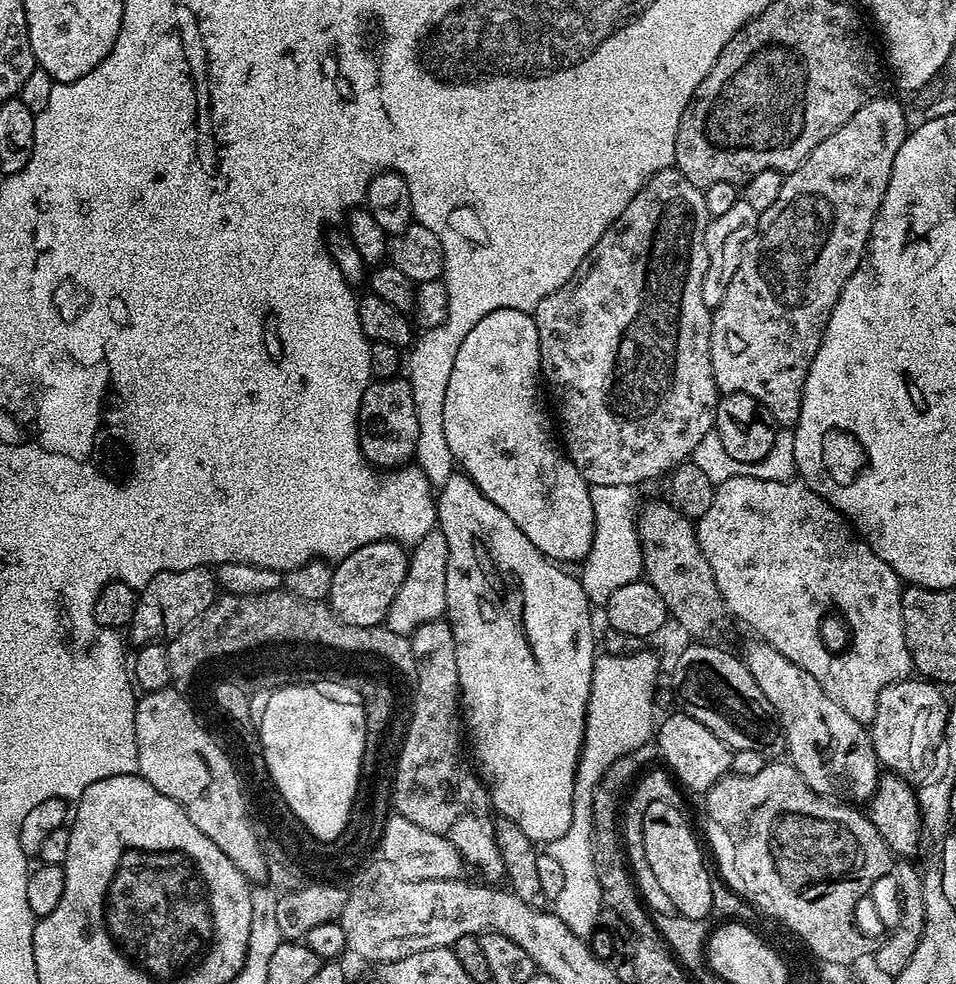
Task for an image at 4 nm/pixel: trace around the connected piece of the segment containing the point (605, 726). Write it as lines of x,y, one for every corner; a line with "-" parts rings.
616,699
612,700
588,700
588,709
586,710
586,718
584,719
584,742
580,749
580,758
576,765
576,781
574,782
574,790
572,791
572,821
570,822
570,830
566,830
566,834
562,834
562,838
558,838
554,842
554,855
558,858
558,862
562,865
562,878
566,881
566,886
562,886
562,890
558,894
558,898
554,901
554,911
556,917
562,922
566,922
566,926
571,930
573,934
581,938
588,938
588,935
595,930
596,924
598,928
598,921
602,916
603,896
602,890
599,888
598,875
595,869
595,851
593,841
593,829
592,829
592,792
595,791
603,775
606,774
607,768
611,766
616,759
622,758
624,755
631,754
632,751
638,750
642,745
649,743
654,736
654,716
644,716
640,719
640,724
624,724
624,716
620,716
620,708
616,708

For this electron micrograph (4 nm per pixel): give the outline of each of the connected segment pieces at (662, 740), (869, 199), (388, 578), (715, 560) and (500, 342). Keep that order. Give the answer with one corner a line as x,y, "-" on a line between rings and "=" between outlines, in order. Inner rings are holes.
677,710
661,724
659,721
654,740
659,747
659,755
663,762
665,760
668,763
667,771
692,792
707,793
708,789
714,787
723,776
729,775
733,749
721,742
706,726
702,726
702,722
698,722
683,710
=
877,95
846,126
838,126
826,142
818,142
811,154
785,175
782,194
778,194
774,206
760,213
756,232
745,242
742,262
738,262
730,286
726,286
726,298
712,312
710,362
721,393
750,394
777,425
794,426
798,422
810,362
814,362
814,354
818,354
818,346
824,341
830,314
846,282
868,251
868,239
894,170
894,158
909,131
903,106
888,96
=
379,540
342,558
332,569
330,594
326,601
333,614
350,626
383,625
390,602
408,569
409,553
394,540
=
753,476
730,478
726,482
716,485
716,497
714,502
710,502
710,510
706,510
706,514
702,514
702,518
695,521
694,527
698,542
702,546
702,554
706,554
706,562
710,562
710,570
716,579
720,597
724,599
725,609
731,615
733,612
742,623
749,624
756,631
753,633
759,639
774,646
774,650
778,650
778,654
782,654
790,662
794,662
794,666
802,666
802,670
806,670
806,674
814,674
814,678
818,678
822,690
826,690
826,694
830,694
830,698
837,700
842,706
842,710
846,710
846,714
850,714
850,718
854,718
859,724
871,725
878,710
878,698
882,694
882,690
886,690
886,686
899,684
900,681
909,679
914,672
902,618
902,581
896,572
890,570
890,566
886,566
886,562
882,562
882,558
878,558
878,554
874,554
874,550
870,550
868,543
860,539
852,525
832,505
825,502
817,492
813,492
803,482
793,482
792,480
770,482
769,480
759,480
-
816,588
825,588
828,591
829,598
836,603
837,610
844,615
844,620
848,623
849,630
852,631
852,645
841,656
835,656
834,653
828,652
823,638
820,637
820,616
816,613
815,602
812,601
820,596
820,592
=
506,306
486,314
462,338
458,354
454,357
454,370
450,370
450,383
446,385
446,406
442,410
442,422
446,430
446,442
452,451
453,461
464,475
472,479
534,542
539,552
553,562
576,560
583,562
588,557
594,538
594,512
590,502
591,487
575,464
552,441
552,424
548,412
540,401
542,373
540,371
540,339
538,326
523,307

